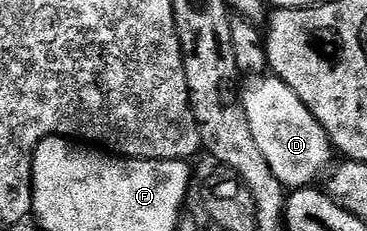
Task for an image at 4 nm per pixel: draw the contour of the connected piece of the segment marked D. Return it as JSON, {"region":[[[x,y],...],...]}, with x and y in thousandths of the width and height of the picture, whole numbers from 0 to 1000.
{"region":[[[722,320],[708,338],[681,342],[676,359],[670,381],[665,368],[651,429],[673,502],[684,584],[706,628],[706,649],[717,649],[728,719],[738,719],[738,753],[749,753],[749,771],[760,771],[760,788],[787,823],[845,810],[875,758],[877,775],[910,706],[907,675],[913,680],[907,619],[896,610],[896,584],[880,563],[880,545],[869,545],[837,459],[826,459],[804,390],[793,390],[793,372],[782,372],[752,329]]]}

